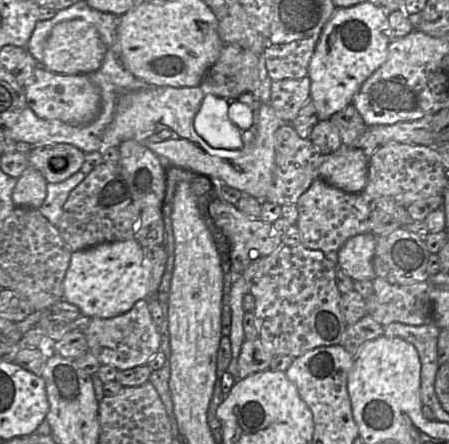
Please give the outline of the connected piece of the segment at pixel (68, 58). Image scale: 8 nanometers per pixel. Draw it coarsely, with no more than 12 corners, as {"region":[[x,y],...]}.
{"region":[[82,19],[57,24],[40,66],[90,74],[106,47]]}

